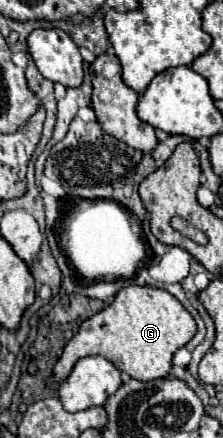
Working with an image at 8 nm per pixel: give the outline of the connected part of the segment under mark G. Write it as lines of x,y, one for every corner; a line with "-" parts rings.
128,285
118,291
114,301
106,309
80,325
78,335
74,335
64,347
64,353
54,367
54,377
50,379
50,385
66,379
74,365
90,355
106,357
124,375
138,381
166,379
172,369
174,353
184,347
196,335
196,331
198,329
194,317
174,295
156,287

